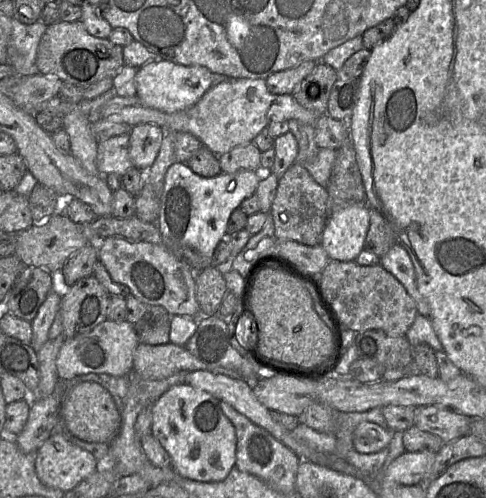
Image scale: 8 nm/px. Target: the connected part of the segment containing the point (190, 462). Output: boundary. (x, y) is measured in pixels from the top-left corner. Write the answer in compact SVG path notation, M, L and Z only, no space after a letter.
M187 383L173 385L152 404L150 433L169 454L171 467L183 478L220 482L235 466L235 428L221 410L220 401Z

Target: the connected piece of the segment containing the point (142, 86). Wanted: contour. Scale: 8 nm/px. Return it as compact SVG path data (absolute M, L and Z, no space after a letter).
M156 60L137 69L136 97L150 108L175 113L193 106L210 88L226 79L227 77L214 74L202 66L184 66L166 60Z

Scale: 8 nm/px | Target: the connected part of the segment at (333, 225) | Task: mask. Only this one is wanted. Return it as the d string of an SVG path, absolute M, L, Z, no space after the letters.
M368 205L337 208L327 219L320 245L330 260L355 261L365 247L369 224Z

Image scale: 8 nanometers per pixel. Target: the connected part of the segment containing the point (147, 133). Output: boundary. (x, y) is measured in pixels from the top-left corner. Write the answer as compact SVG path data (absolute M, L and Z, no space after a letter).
M138 124L129 132L129 158L133 167L147 172L153 165L166 132L154 124Z

